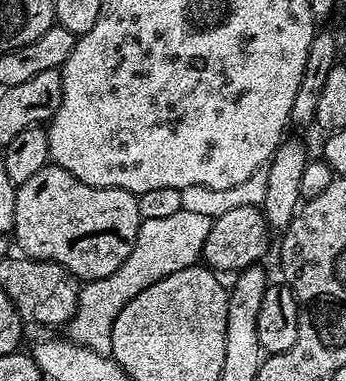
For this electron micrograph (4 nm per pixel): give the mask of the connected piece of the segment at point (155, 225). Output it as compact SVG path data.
M178 208L177 213L165 213L162 217L146 216L139 227L139 239L127 259L111 275L95 279L80 286L77 294L77 310L67 326L68 336L79 345L86 345L97 353L108 354L111 350L111 331L119 311L139 291L183 271L201 261L203 243L207 243L207 231L211 231L213 218Z

